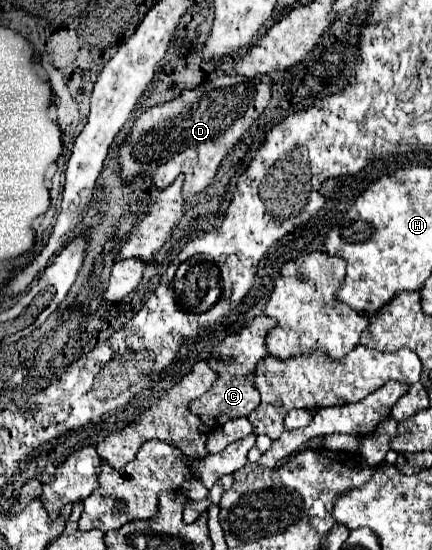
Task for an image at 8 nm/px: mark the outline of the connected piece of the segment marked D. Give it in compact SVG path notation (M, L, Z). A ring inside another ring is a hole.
M221 75L213 77L209 81L203 81L197 89L185 91L177 99L151 107L147 109L133 125L131 135L125 139L121 145L121 157L119 165L123 169L121 177L123 179L135 179L141 173L147 173L153 177L155 187L165 189L175 181L179 173L187 177L187 195L195 195L203 191L217 175L217 169L221 161L227 157L227 153L235 147L235 143L245 135L245 131L251 127L253 121L259 119L263 109L267 107L271 99L271 89L273 89L273 79L267 75L259 75L255 79L247 79L243 75Z

